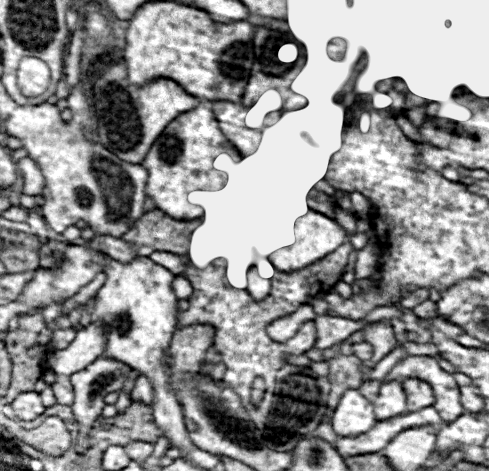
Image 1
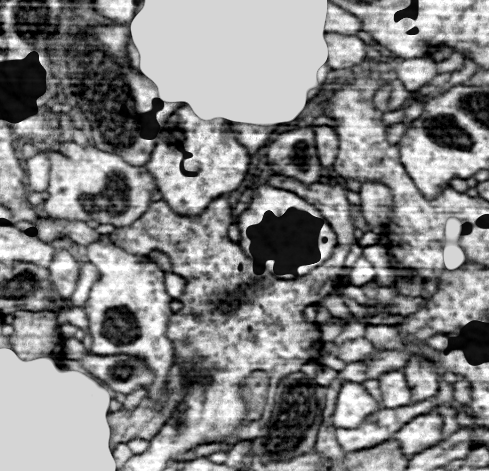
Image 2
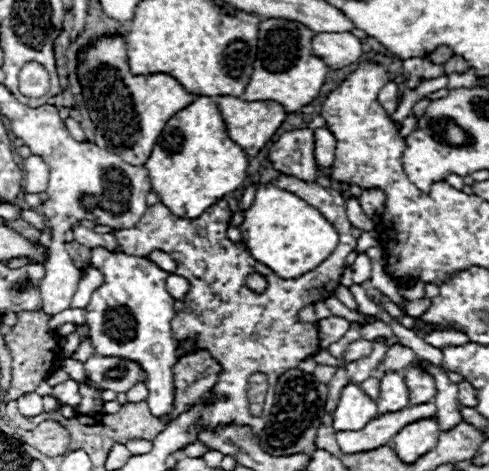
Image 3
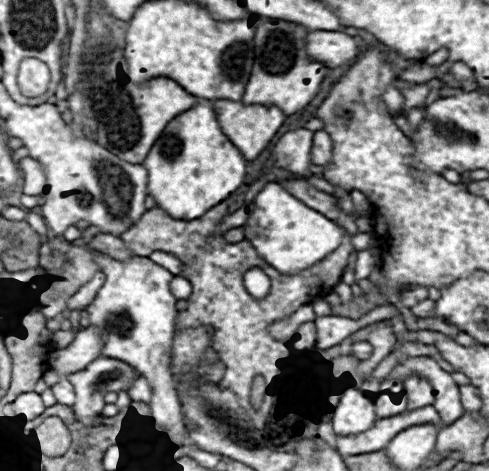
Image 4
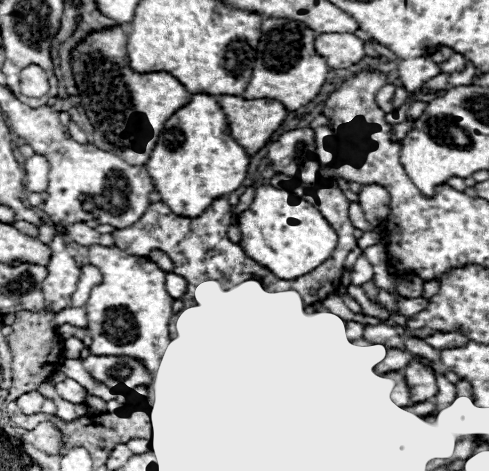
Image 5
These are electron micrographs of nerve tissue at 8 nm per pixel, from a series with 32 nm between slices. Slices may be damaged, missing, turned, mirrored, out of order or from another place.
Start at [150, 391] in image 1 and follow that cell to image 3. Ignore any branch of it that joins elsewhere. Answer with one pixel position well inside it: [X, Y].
[140, 393]

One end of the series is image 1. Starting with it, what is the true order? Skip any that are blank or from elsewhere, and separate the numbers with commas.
1, 4, 3, 5, 2

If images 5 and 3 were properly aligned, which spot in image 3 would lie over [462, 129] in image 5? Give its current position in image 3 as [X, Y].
[462, 129]

